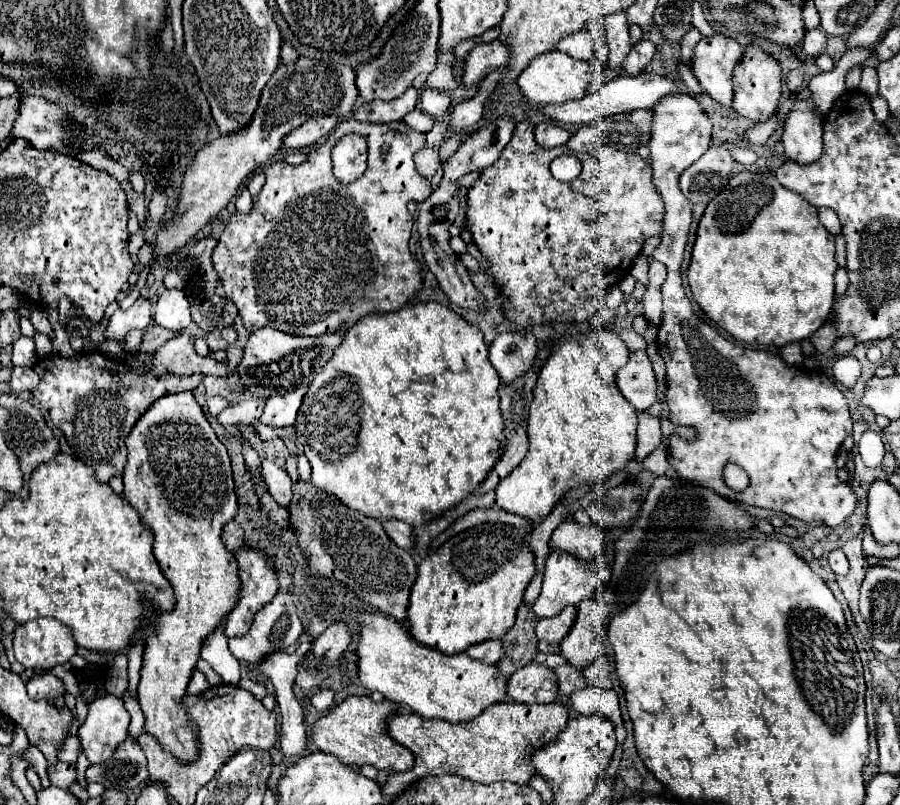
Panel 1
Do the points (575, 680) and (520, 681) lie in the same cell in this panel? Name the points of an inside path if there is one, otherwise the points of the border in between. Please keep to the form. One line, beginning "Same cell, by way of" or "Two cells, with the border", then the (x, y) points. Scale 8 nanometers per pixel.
Two cells, with the border (535, 659), (539, 664), (548, 666), (551, 670), (553, 670), (553, 672), (555, 672), (555, 676), (557, 677), (557, 684), (559, 685), (559, 696)

